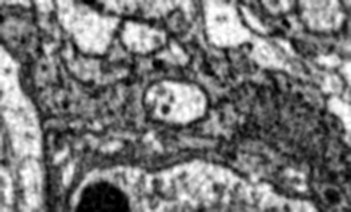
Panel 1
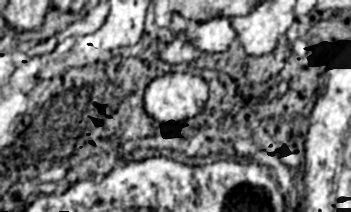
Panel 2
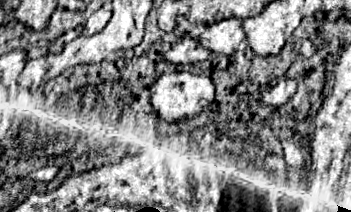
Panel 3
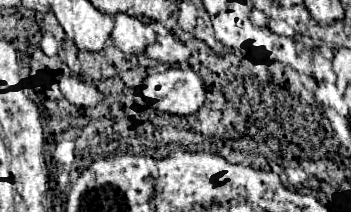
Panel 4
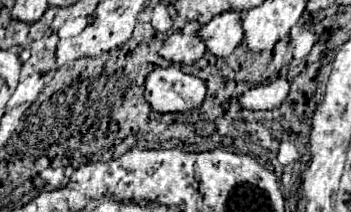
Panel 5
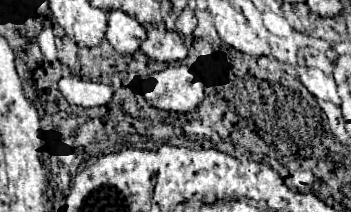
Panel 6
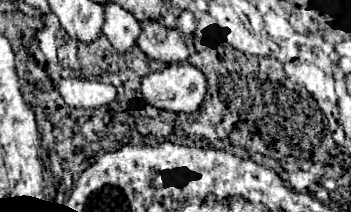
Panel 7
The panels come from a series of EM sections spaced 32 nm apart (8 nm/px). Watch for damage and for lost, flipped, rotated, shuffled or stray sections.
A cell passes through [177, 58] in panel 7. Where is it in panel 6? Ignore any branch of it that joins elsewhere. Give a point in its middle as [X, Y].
[167, 47]

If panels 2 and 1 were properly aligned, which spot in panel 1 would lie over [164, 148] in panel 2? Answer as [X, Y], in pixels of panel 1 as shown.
[187, 146]

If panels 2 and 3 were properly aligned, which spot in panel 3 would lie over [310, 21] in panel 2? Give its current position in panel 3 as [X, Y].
[317, 22]

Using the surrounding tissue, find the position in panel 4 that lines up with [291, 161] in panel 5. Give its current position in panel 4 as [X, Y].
[60, 160]

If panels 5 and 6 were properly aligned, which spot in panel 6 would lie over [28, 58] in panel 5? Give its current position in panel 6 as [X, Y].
[326, 57]

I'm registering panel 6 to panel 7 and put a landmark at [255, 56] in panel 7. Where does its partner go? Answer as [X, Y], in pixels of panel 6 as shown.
[252, 54]

